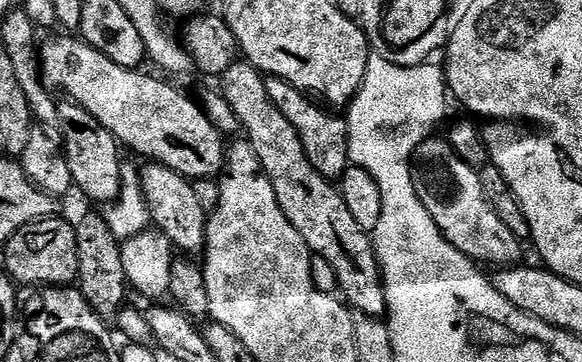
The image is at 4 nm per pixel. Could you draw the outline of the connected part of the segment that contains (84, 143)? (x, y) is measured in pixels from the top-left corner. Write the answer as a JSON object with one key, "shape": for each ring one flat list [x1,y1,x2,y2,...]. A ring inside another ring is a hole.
{"shape":[[72,99,59,102,59,124,66,130,64,147,75,188,77,190,80,188,92,201,115,202,119,198,122,184,122,172,120,173,122,146,120,142,86,106]]}

